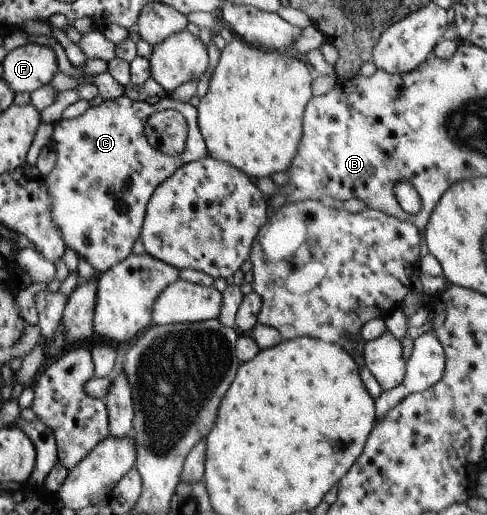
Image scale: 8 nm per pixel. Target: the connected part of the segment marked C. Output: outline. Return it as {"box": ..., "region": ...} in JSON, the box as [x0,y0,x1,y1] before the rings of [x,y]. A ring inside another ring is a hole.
{"box":[44,94,207,273],"region":[[[122,94],[116,99],[107,99],[99,105],[90,106],[75,118],[58,120],[53,125],[50,140],[55,153],[52,171],[44,176],[45,190],[51,203],[52,221],[58,226],[65,248],[73,249],[78,259],[87,261],[95,272],[102,273],[131,254],[132,243],[139,233],[146,213],[146,205],[155,189],[166,181],[182,164],[202,159],[207,155],[206,146],[197,126],[197,109],[189,102],[181,102],[164,95],[154,104],[130,100]],[[174,109],[183,115],[187,123],[187,138],[182,153],[169,156],[152,149],[143,134],[146,118],[154,112]]]}

